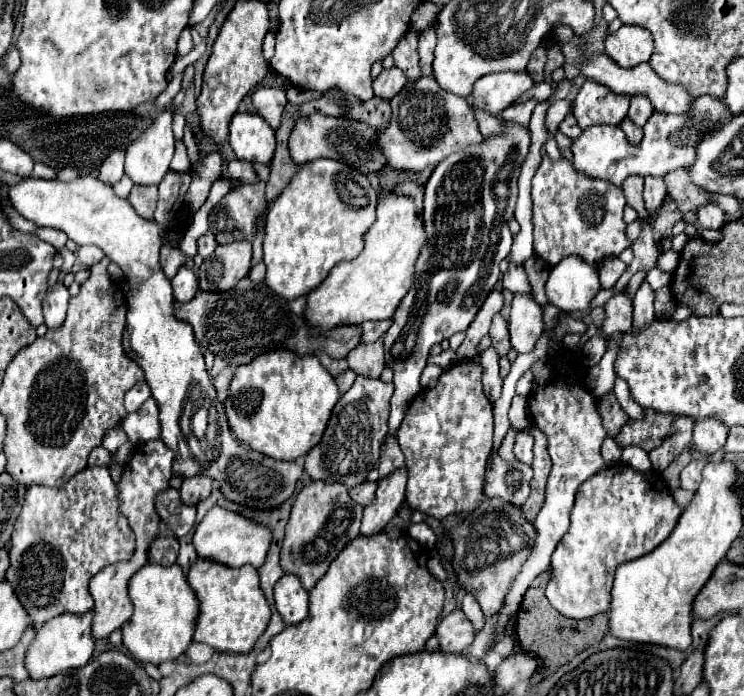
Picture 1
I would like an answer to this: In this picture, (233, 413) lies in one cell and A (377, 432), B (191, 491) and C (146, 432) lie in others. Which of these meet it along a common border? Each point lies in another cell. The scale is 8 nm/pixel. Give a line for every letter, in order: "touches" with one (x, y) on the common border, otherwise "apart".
A: touches (325, 428)
B: apart
C: apart

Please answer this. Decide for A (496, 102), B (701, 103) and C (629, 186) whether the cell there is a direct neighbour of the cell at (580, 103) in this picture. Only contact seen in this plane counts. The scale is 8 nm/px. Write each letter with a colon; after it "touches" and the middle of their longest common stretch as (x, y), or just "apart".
A: apart
B: touches (601, 123)
C: apart

